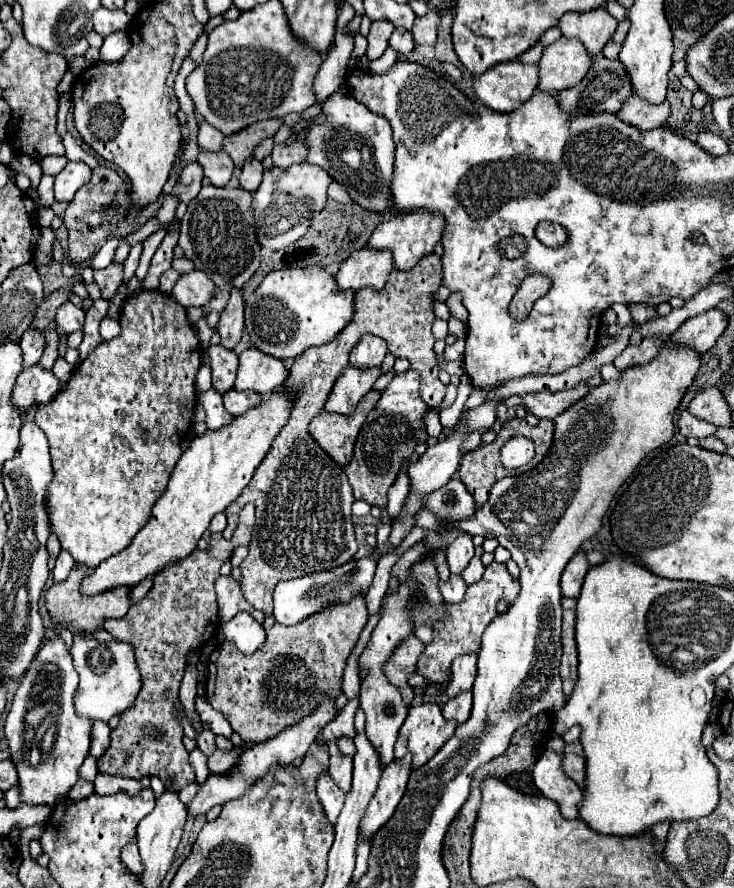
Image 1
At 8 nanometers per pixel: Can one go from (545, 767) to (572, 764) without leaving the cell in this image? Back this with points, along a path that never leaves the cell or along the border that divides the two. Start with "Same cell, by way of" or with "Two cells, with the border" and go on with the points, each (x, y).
Two cells, with the border (564, 755), (562, 768), (565, 772), (565, 775), (567, 775), (567, 777), (572, 778), (572, 780), (580, 788), (582, 788)

